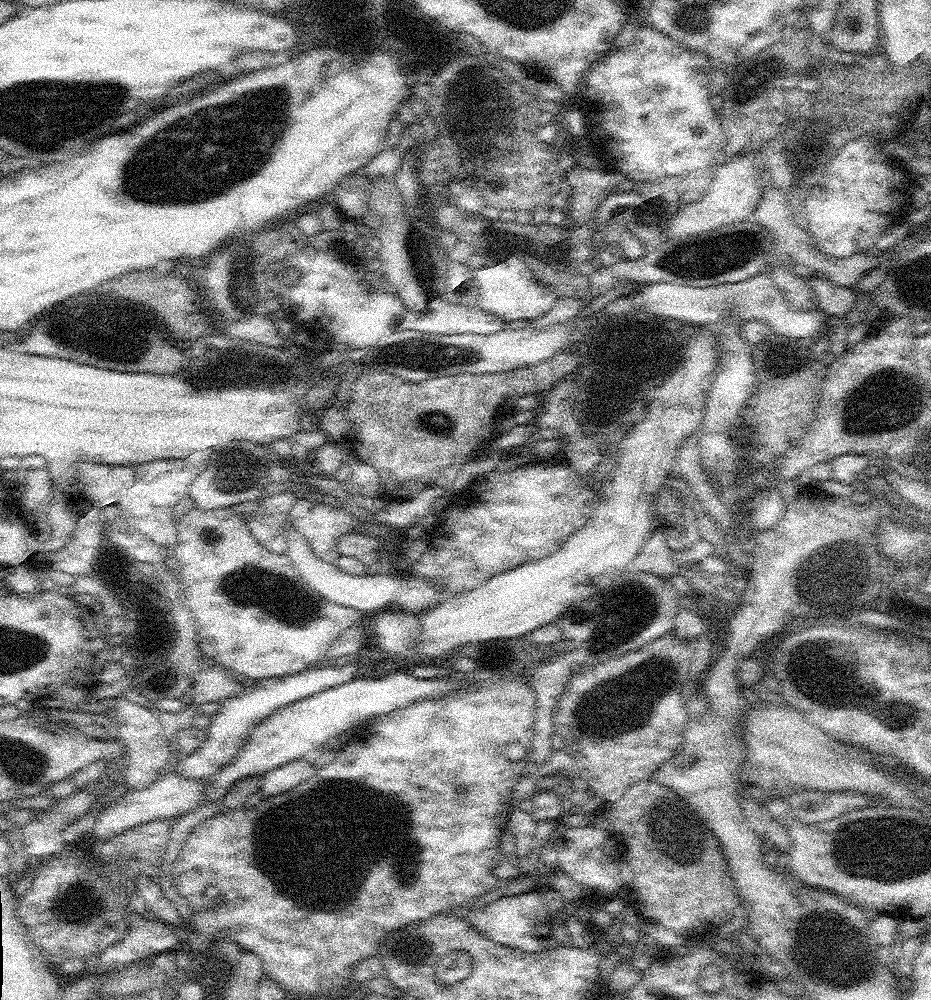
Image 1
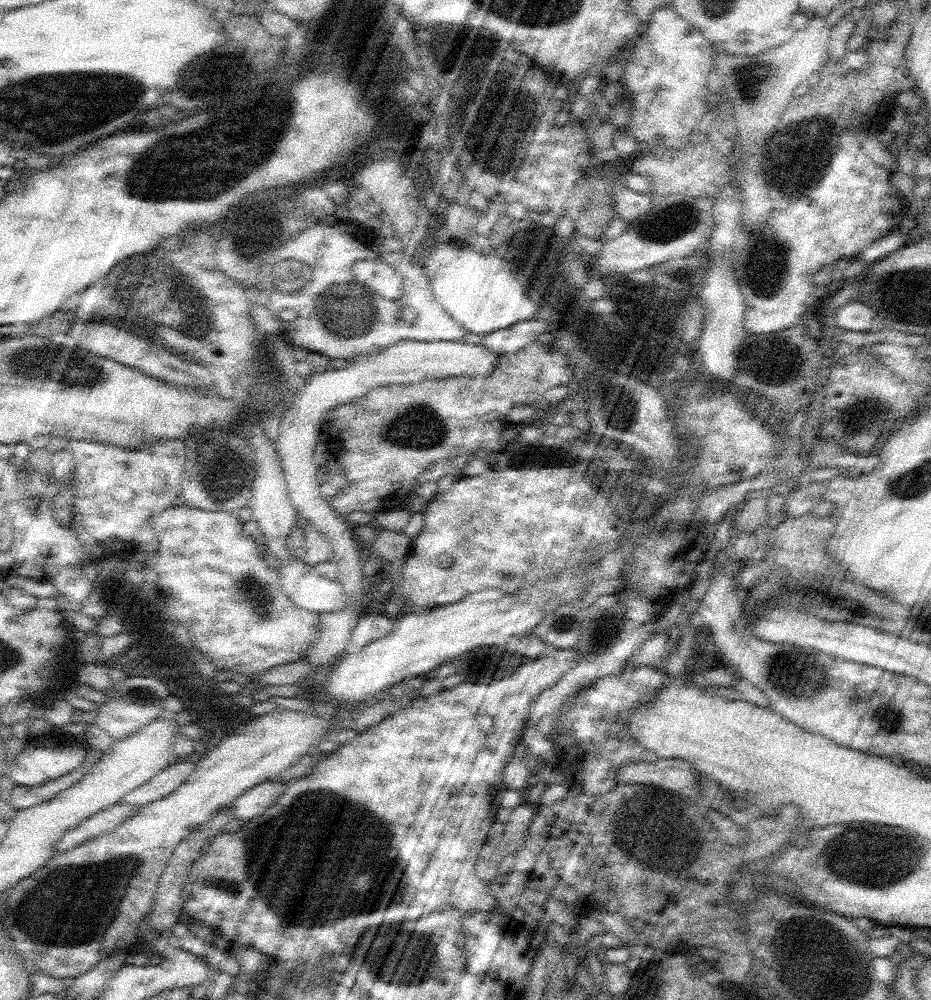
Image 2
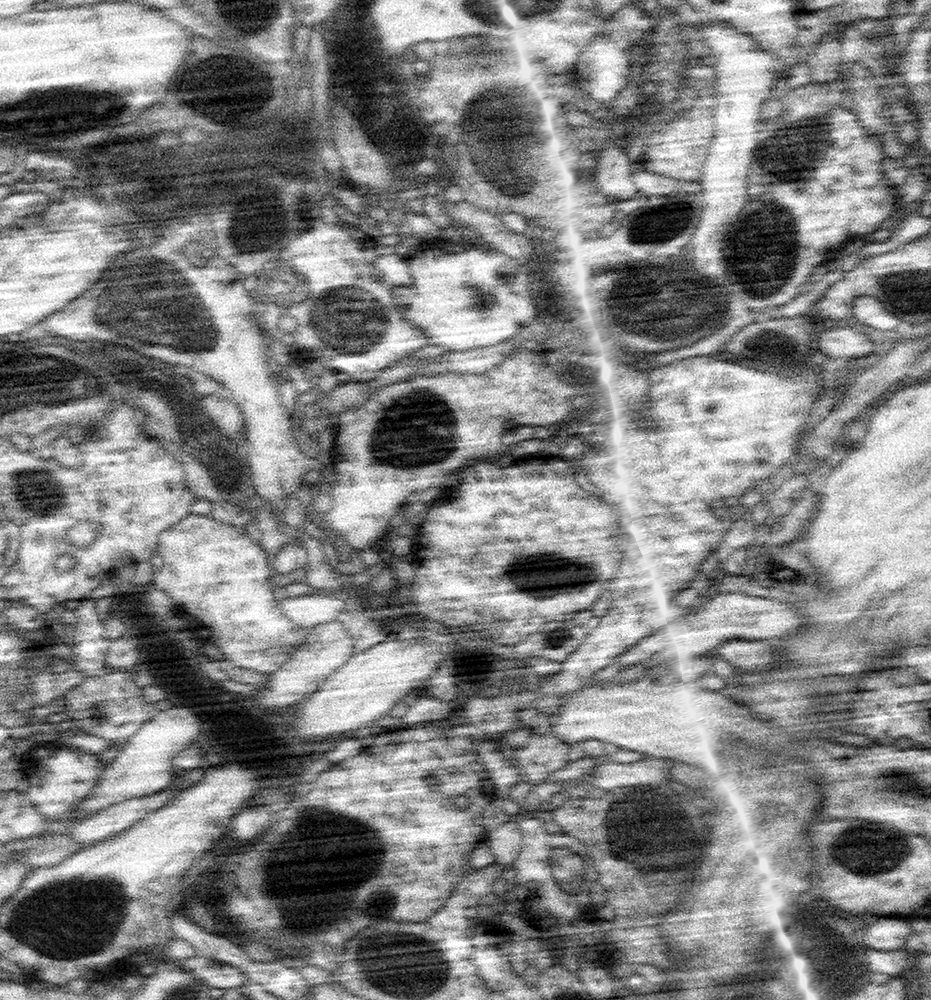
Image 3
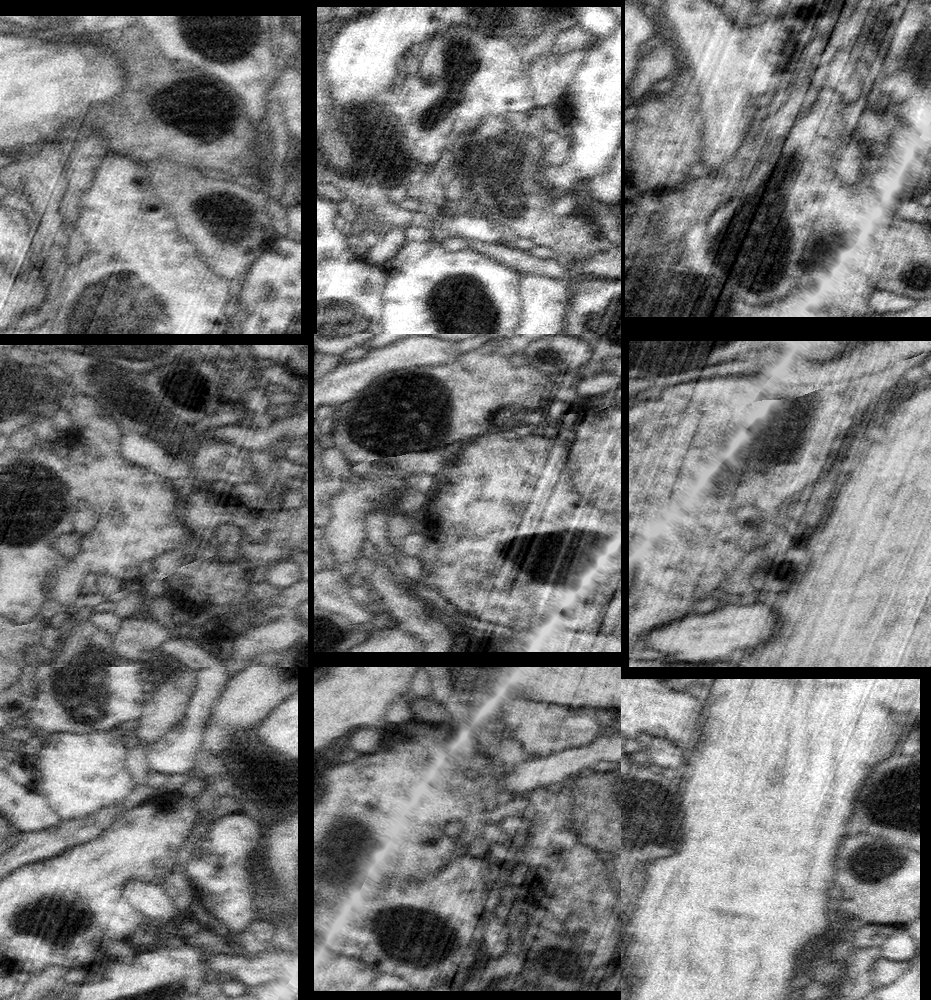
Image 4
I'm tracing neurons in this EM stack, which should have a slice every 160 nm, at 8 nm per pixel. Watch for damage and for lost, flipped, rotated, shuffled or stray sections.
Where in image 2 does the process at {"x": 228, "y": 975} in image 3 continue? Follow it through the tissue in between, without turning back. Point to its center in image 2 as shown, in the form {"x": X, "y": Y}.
{"x": 180, "y": 969}

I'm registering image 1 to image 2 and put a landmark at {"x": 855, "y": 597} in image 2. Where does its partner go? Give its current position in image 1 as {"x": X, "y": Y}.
{"x": 867, "y": 590}

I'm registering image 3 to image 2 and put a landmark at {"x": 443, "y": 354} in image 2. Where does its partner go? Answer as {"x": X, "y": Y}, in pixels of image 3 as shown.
{"x": 446, "y": 362}

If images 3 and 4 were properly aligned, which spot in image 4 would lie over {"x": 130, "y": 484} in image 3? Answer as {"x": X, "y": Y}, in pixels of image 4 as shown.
{"x": 108, "y": 497}

